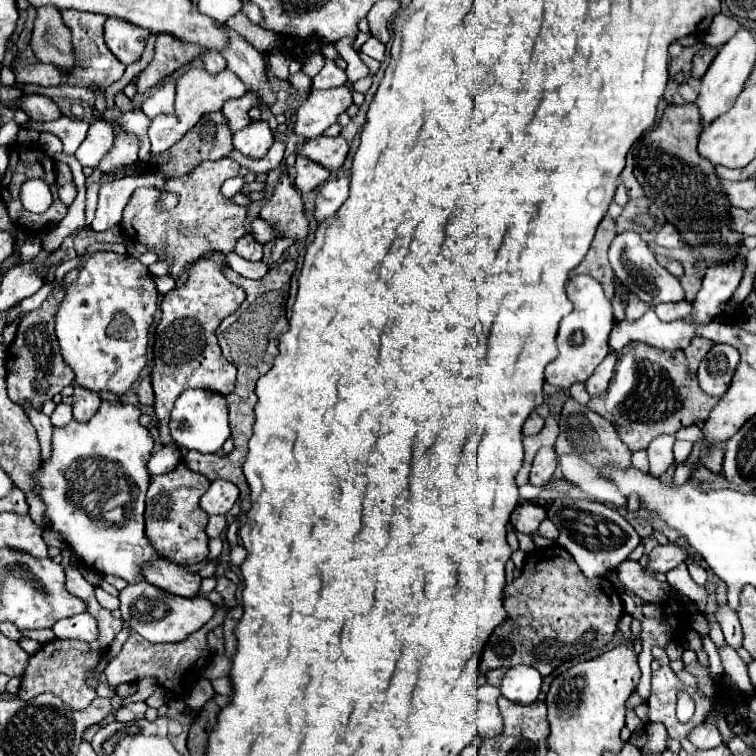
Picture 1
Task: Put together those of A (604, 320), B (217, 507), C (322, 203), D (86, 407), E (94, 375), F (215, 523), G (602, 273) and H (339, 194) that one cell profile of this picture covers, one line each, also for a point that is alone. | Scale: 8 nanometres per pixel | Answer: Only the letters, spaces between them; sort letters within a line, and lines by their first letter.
A
B
C H
D
E
F
G

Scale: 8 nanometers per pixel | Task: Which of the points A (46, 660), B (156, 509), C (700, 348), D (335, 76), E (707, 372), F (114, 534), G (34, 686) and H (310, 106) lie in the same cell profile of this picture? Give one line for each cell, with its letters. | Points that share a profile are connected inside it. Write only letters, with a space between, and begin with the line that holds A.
A G
B
C
D
E
F
H

